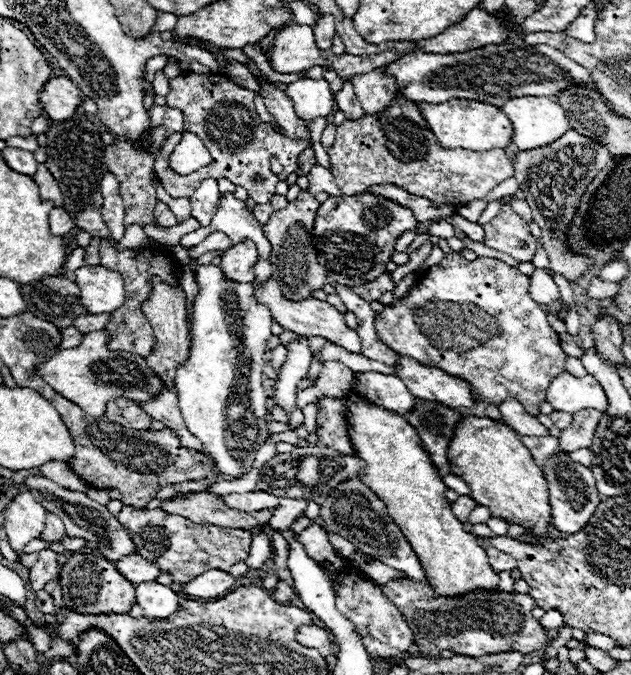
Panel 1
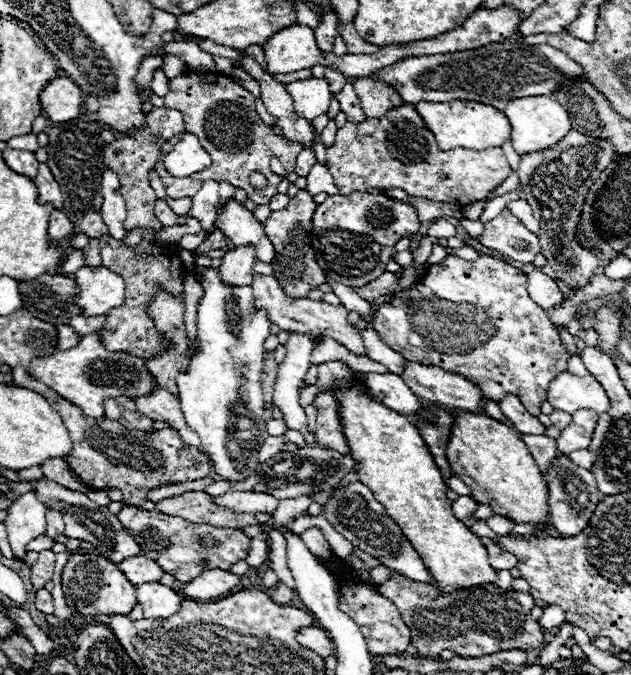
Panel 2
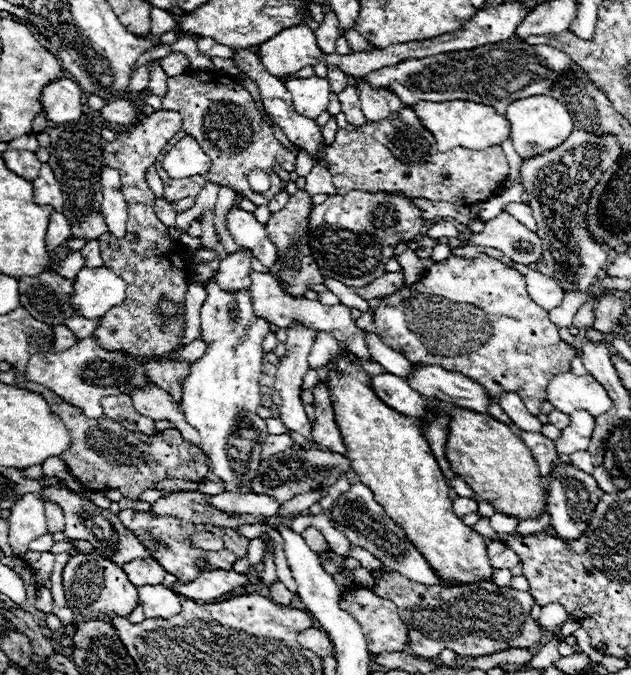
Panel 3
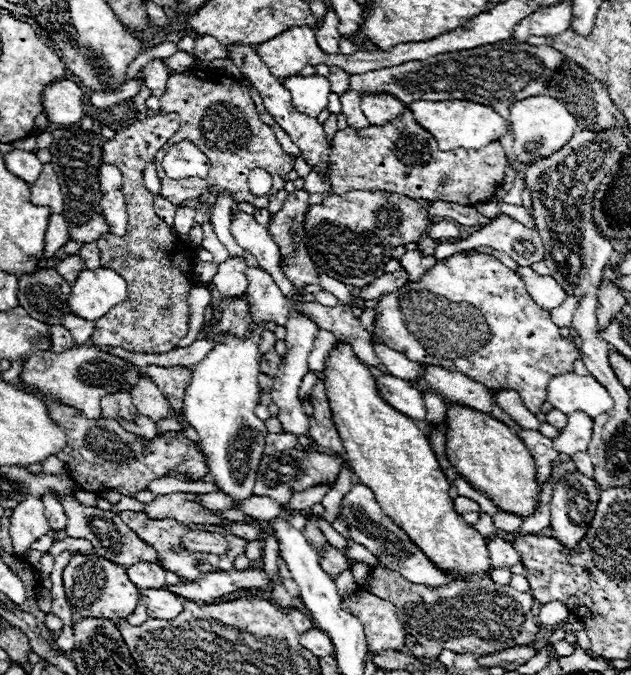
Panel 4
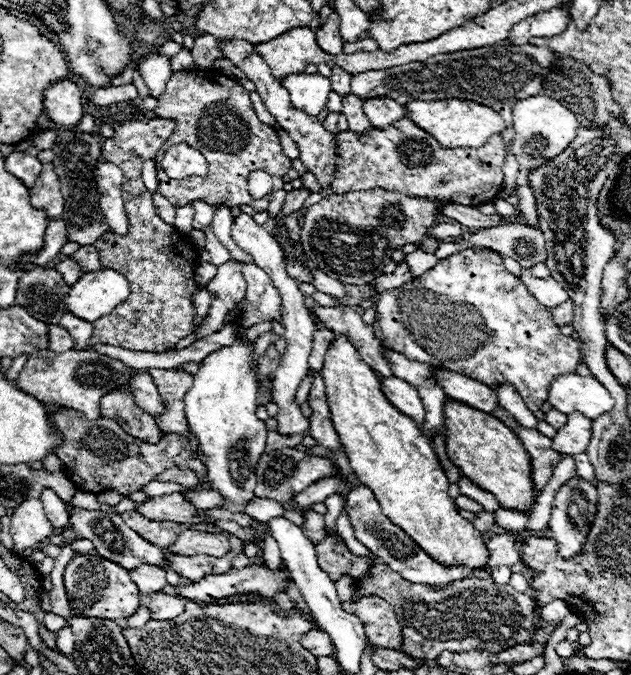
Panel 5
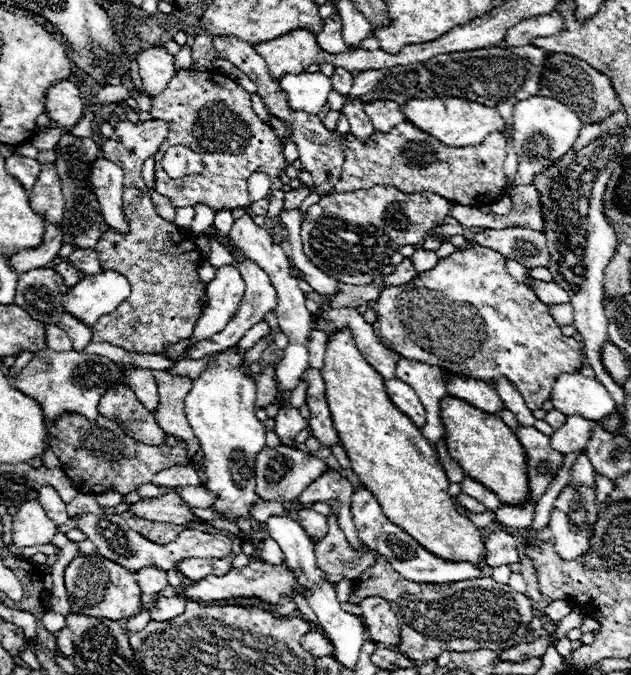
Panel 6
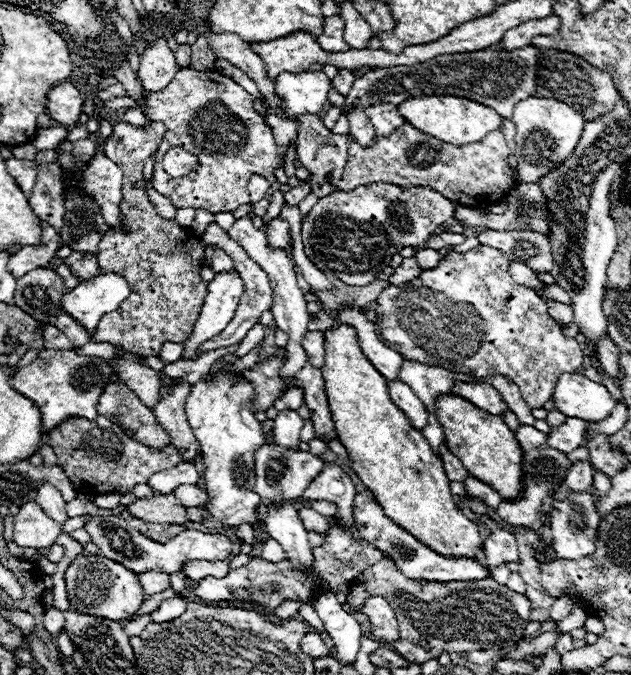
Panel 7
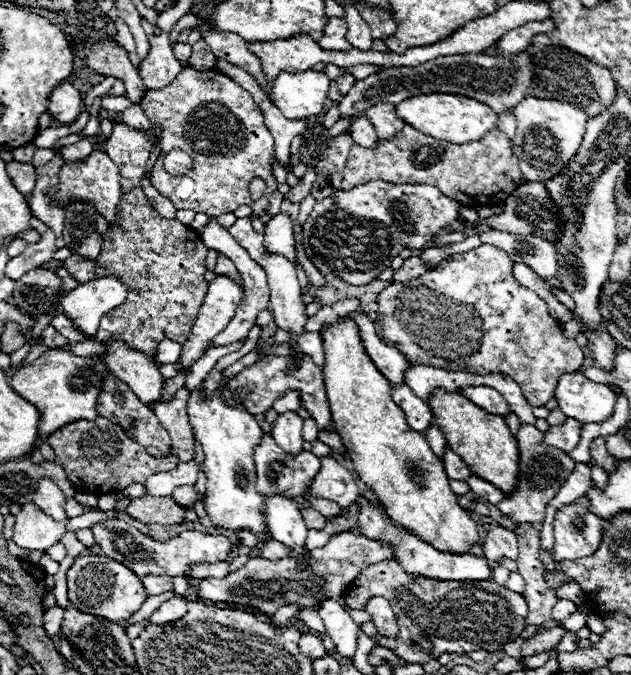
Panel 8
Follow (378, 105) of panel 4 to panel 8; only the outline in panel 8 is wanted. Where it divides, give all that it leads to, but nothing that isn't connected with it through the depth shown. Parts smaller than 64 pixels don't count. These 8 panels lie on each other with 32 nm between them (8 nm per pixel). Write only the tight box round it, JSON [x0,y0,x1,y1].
[366,104,404,140]

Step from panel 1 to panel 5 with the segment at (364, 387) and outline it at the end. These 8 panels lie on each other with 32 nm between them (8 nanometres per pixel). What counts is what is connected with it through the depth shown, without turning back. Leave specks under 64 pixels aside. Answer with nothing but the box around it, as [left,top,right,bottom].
[382,378,426,424]

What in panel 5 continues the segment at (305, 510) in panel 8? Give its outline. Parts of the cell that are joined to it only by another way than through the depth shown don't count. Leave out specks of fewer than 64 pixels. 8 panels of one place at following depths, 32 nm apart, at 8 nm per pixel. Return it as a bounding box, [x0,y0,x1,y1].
[302,510,324,544]

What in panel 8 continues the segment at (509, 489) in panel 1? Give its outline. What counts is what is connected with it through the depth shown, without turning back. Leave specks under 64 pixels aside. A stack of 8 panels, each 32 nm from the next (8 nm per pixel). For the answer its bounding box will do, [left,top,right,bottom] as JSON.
[430,388,518,494]

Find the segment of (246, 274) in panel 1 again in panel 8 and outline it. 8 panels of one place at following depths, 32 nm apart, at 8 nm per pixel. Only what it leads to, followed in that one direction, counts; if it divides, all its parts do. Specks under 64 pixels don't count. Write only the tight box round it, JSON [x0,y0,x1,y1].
[178,276,242,370]

